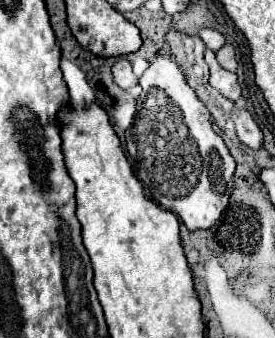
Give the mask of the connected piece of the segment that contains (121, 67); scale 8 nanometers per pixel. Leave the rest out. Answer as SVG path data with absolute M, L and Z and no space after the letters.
M126 57L116 59L116 63L112 67L112 75L114 75L116 85L120 85L122 89L130 89L130 87L134 87L138 83L138 77L134 75L132 65L130 65L130 61Z

